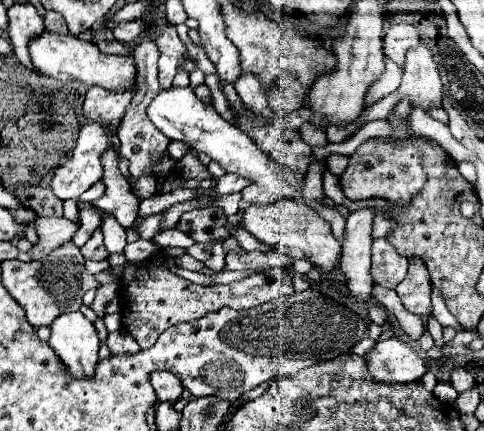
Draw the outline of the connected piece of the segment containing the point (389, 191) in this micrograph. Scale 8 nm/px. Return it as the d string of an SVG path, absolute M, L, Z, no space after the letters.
M370 138L354 154L350 154L350 164L340 176L342 190L348 200L368 200L386 198L390 202L406 204L414 194L422 190L426 174L422 170L422 152L416 146L396 144L388 138Z

